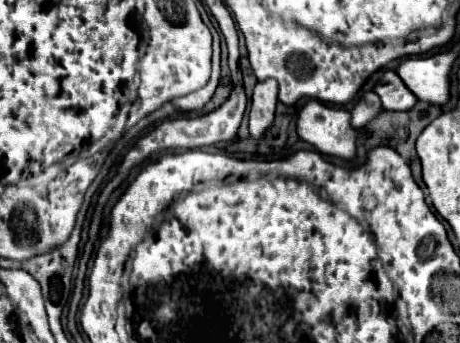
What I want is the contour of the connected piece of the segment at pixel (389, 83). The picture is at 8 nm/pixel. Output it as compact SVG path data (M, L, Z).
M391 70L381 76L379 84L375 86L375 92L379 94L385 110L411 110L419 102L417 96Z

